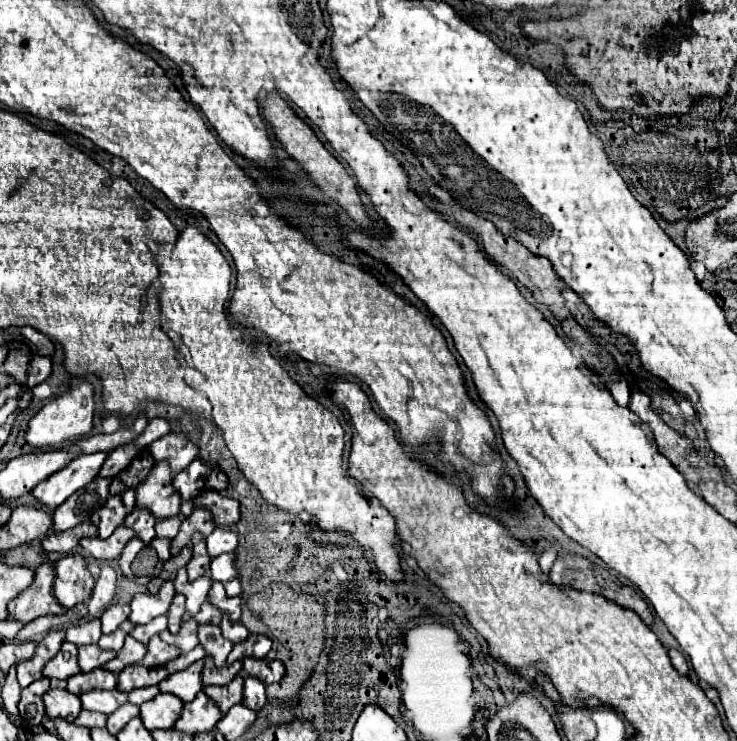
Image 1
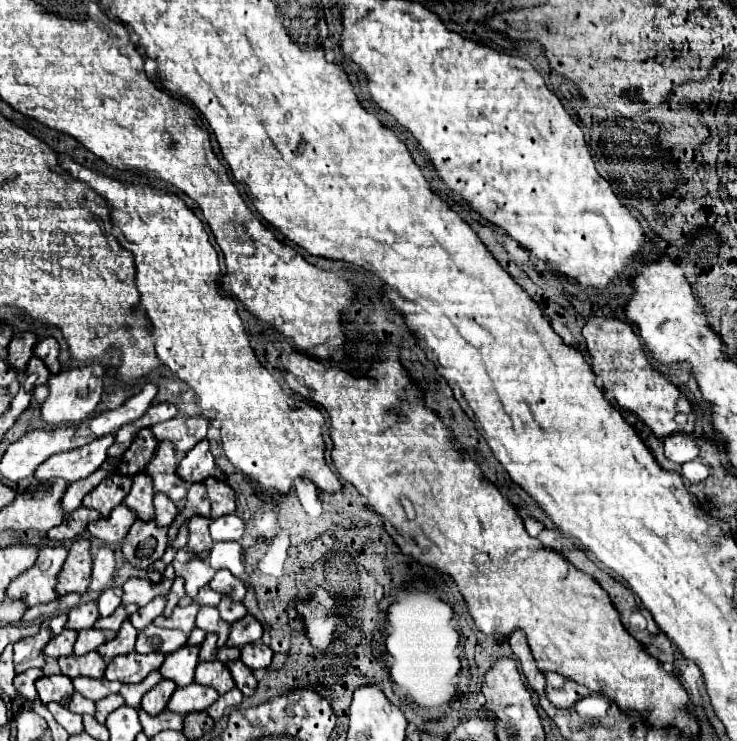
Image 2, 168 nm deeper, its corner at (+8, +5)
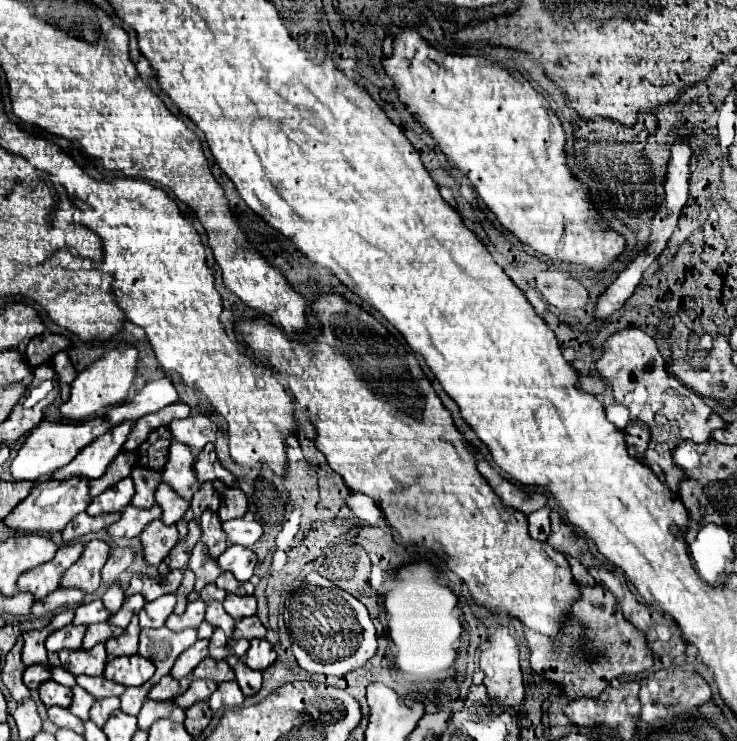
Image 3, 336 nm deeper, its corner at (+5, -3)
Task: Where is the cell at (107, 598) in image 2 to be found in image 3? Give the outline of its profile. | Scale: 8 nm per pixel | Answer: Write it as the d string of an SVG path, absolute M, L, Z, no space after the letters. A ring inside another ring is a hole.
M119 580L117 582L113 582L109 588L107 588L107 592L103 594L103 604L107 606L107 610L111 612L111 614L115 614L119 608L121 608L121 604L123 604L123 600L125 600L125 592L123 592L123 586L119 584Z

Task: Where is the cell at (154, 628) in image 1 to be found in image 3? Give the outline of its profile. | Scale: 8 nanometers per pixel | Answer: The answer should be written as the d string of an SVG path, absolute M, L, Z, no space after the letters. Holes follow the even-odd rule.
M165 594L153 602L145 602L143 610L139 612L141 628L161 628L165 620L173 614L175 608L175 594Z

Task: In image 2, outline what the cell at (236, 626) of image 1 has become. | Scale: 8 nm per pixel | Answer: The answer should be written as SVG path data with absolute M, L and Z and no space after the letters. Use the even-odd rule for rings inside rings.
M222 598L220 604L218 604L218 612L220 612L220 618L228 624L234 624L236 620L244 618L246 616L246 608L238 602L232 602L230 598Z

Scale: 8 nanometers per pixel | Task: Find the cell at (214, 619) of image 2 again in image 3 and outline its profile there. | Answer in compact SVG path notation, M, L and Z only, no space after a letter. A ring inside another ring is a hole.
M211 600L207 604L207 614L205 614L205 620L211 622L213 626L219 626L225 630L227 638L233 636L233 628L235 628L235 620L223 610L223 604L219 600Z

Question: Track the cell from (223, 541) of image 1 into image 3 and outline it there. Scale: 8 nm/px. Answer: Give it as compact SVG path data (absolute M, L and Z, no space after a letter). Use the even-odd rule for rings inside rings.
M235 518L229 522L223 522L223 530L227 534L229 544L253 546L263 536L261 522L249 520L249 518Z

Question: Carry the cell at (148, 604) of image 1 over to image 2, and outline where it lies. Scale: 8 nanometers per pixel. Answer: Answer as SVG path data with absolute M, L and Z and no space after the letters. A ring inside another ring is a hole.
M166 566L162 580L158 584L146 580L146 578L130 578L124 584L124 596L122 596L122 604L136 604L136 606L146 606L150 600L154 600L156 596L166 596L170 586L174 582L174 568Z

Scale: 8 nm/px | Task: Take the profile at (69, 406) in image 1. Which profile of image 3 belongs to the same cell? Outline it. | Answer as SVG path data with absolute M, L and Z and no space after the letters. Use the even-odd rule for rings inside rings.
M125 342L117 344L103 358L95 360L87 370L78 373L77 378L71 384L69 402L61 404L61 408L59 408L61 414L71 422L83 422L83 420L95 416L101 408L123 402L127 398L131 382L133 382L133 378L137 374L137 360L139 360L139 352L137 352L135 346L129 346Z

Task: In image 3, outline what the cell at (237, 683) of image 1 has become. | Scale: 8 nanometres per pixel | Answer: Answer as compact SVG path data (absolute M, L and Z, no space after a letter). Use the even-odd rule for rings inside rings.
M207 656L205 660L201 660L195 668L193 668L193 678L215 678L215 682L227 682L227 680L235 680L233 670L229 668L229 664L225 660L213 660L211 656Z

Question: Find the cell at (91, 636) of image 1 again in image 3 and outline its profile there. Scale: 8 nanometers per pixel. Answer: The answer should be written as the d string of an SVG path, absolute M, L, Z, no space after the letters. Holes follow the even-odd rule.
M93 600L93 602L77 606L73 624L87 624L89 626L89 624L95 624L95 622L105 622L105 620L109 620L109 616L111 614L103 606L103 602L101 600Z

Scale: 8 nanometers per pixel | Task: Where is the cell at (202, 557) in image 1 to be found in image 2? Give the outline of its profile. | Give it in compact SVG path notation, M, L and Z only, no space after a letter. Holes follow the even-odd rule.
M192 518L188 522L188 530L190 530L188 548L200 558L206 558L214 546L212 538L208 538L208 522L210 518Z

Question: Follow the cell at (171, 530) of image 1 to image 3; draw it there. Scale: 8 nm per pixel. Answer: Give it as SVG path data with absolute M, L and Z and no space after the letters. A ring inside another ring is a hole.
M161 482L157 486L155 500L157 500L157 504L163 510L163 516L161 518L163 518L163 522L167 526L179 522L183 518L183 514L187 512L187 508L189 508L189 502L183 500L179 494L175 494L175 490L171 490L171 486L167 486L165 482Z

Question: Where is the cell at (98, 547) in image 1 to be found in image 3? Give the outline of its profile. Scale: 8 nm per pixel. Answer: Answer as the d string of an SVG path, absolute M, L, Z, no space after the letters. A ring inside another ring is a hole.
M155 504L153 508L147 510L139 510L135 506L127 506L121 514L121 520L109 526L109 534L111 536L127 536L127 538L135 538L143 532L143 528L153 522L155 518L161 518L161 508Z

